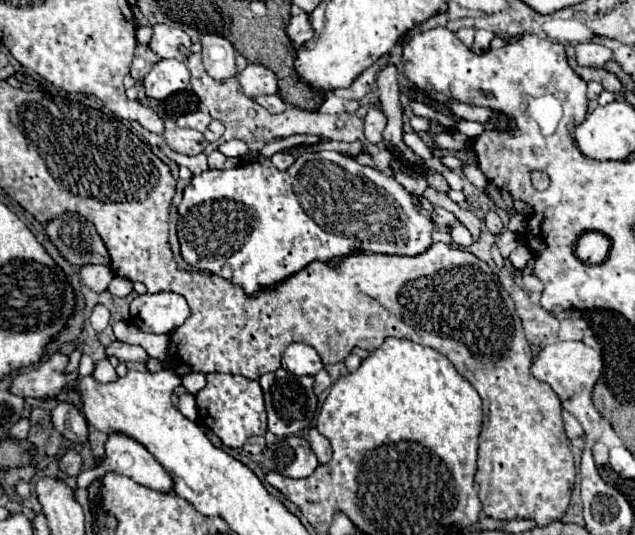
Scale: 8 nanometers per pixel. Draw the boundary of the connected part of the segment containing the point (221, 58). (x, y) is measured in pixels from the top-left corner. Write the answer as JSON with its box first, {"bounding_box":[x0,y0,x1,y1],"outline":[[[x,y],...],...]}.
{"bounding_box":[200,34,236,80],"outline":[[[202,34],[200,44],[202,44],[202,58],[204,58],[206,72],[214,80],[234,78],[236,74],[234,46],[226,38],[215,34]]]}

